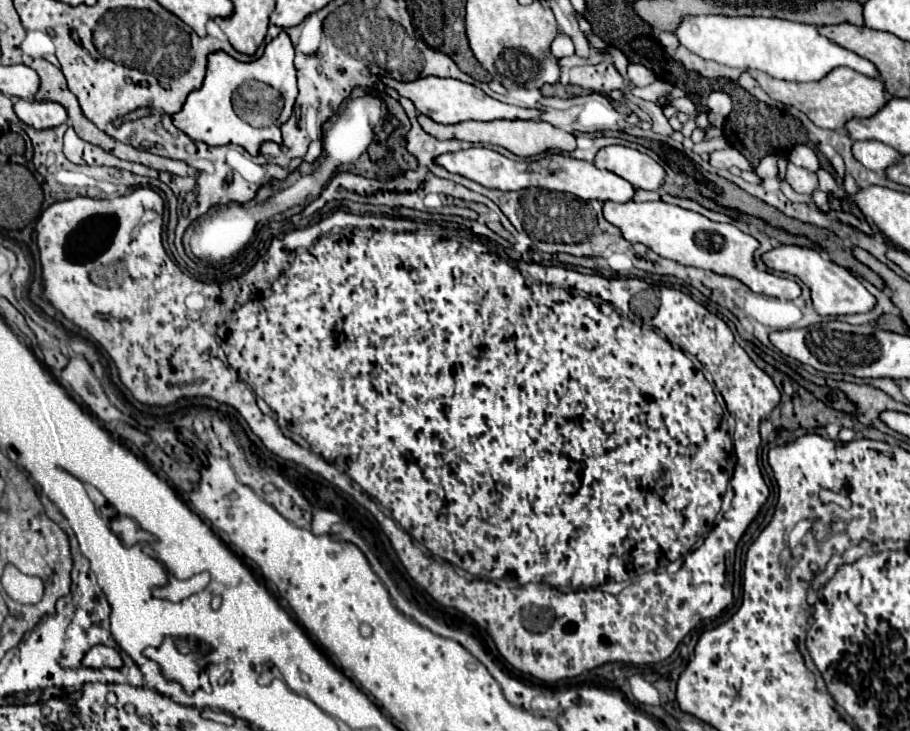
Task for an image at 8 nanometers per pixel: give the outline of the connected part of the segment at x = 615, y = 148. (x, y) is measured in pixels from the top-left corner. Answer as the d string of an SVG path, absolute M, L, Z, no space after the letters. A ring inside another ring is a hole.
M611 145L598 150L594 164L596 168L618 174L634 188L642 190L658 190L664 180L664 170L654 158L628 146Z

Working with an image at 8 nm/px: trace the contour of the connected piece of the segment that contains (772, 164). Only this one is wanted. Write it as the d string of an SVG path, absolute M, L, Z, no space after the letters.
M766 156L760 160L758 168L756 168L756 174L762 176L764 180L770 180L770 178L776 178L776 156Z

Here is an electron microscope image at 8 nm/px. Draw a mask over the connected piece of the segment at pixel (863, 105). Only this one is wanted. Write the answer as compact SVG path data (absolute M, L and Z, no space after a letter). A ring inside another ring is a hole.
M834 68L818 82L786 82L786 80L770 78L764 72L756 72L756 70L746 70L746 72L758 82L758 86L772 100L778 100L782 104L798 108L820 128L844 130L846 120L868 118L872 114L876 114L886 104L886 94L884 94L882 82L878 78L864 76L852 68Z

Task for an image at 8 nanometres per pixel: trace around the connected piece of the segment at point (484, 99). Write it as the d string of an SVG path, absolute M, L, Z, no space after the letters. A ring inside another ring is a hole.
M382 76L380 80L386 86L394 88L400 96L412 100L418 114L424 114L438 124L458 124L458 122L464 122L464 120L534 120L534 118L540 116L538 110L528 110L528 108L518 108L518 106L504 104L504 102L494 100L488 94L484 94L478 86L466 84L466 82L460 82L460 80L454 80L454 78L426 76L426 78L418 78L414 82L398 82L394 78Z

